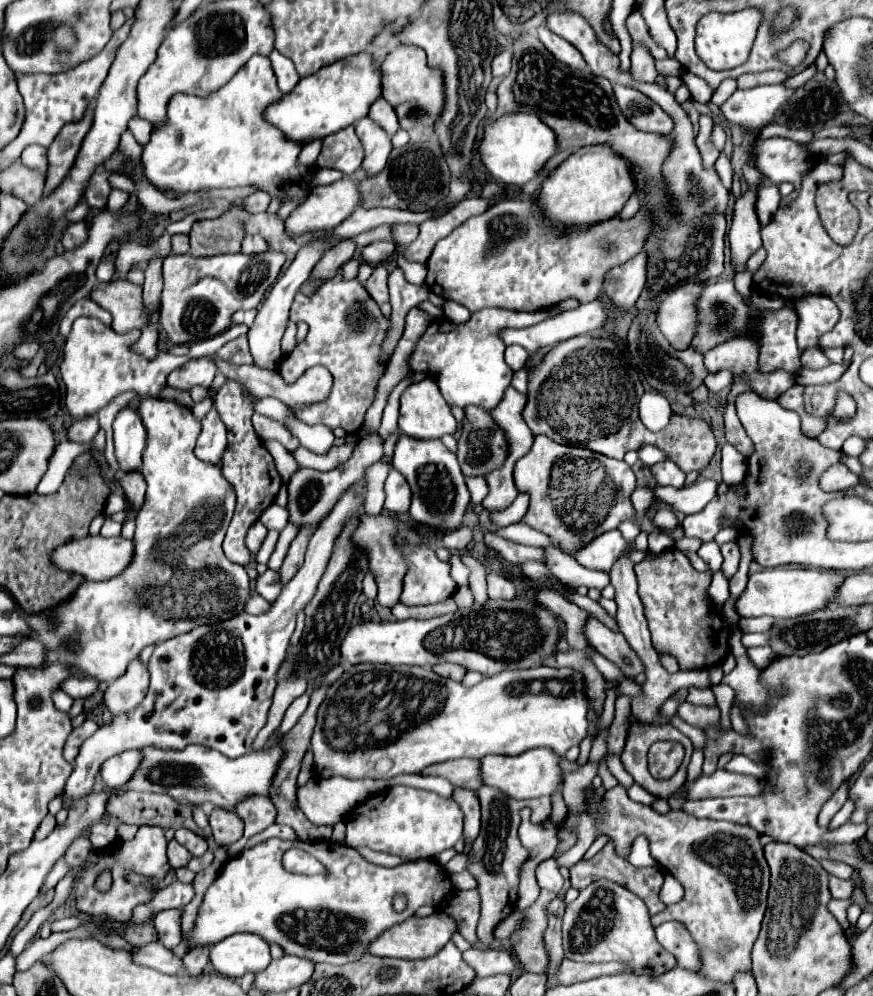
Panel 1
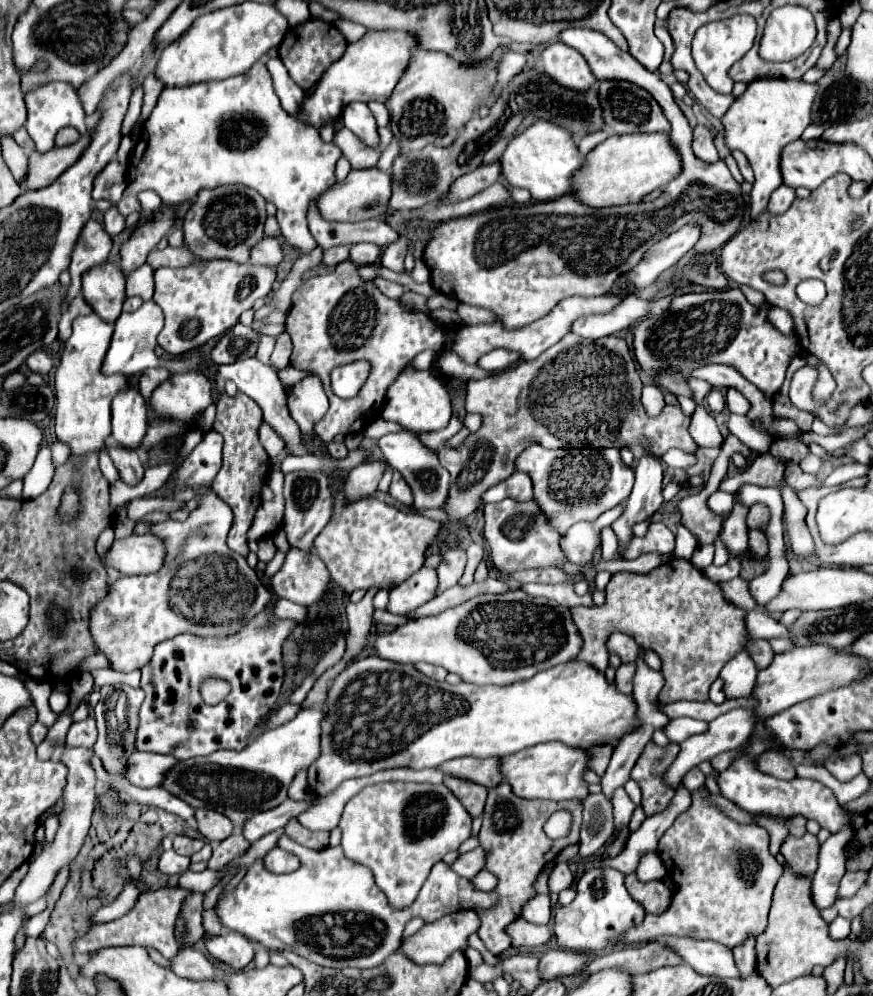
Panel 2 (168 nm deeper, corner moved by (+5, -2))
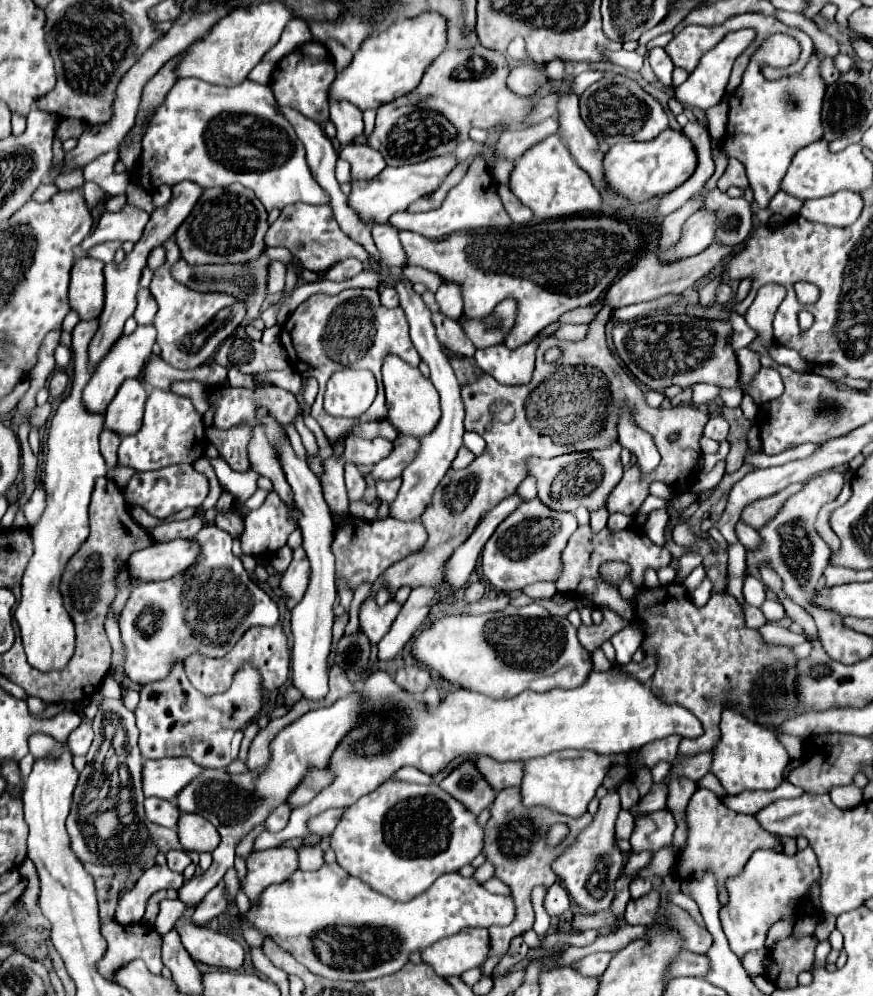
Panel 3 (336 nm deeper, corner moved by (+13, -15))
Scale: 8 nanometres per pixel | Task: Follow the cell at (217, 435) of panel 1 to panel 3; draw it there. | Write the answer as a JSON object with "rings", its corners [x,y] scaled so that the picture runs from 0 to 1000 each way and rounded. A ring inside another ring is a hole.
{"rings":[[[198,467],[180,473],[155,475],[141,491],[145,509],[159,507],[180,521],[191,521],[194,517],[212,509],[228,509],[237,499],[237,495],[239,495],[239,481],[233,475],[223,473],[221,467]]]}

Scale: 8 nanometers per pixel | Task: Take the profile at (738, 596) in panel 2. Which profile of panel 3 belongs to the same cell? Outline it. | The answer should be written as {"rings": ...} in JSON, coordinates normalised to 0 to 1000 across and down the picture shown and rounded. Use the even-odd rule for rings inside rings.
{"rings":[[[851,605],[851,613],[853,613],[853,628],[856,628],[856,630],[867,632],[867,630],[872,630],[874,626],[879,626],[879,621],[874,619],[874,615],[872,615],[867,609],[863,609],[863,607],[858,607],[858,605]]]}

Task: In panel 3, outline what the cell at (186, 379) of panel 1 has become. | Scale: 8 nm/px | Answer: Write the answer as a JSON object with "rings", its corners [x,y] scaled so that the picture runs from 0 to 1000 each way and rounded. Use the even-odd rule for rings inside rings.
{"rings":[[[175,391],[166,405],[166,421],[162,433],[157,437],[139,441],[136,467],[148,467],[157,473],[178,473],[203,465],[221,465],[233,457],[233,451],[228,451],[235,441],[233,431],[233,421],[223,413],[216,399]]]}

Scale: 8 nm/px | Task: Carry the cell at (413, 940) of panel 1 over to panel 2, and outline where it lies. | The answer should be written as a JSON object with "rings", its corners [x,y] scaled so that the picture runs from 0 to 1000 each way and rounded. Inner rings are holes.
{"rings":[[[526,914],[496,928],[487,928],[475,940],[462,942],[459,954],[478,968],[507,968],[519,956],[530,956],[535,944],[551,930],[544,914]]]}

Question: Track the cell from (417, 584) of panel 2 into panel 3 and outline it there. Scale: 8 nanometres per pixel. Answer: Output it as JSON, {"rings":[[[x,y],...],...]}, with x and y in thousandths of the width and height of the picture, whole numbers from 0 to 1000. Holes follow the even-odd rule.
{"rings":[[[427,601],[418,603],[411,611],[411,626],[416,630],[416,636],[425,642],[425,646],[434,646],[434,642],[446,634],[450,621],[457,617],[459,605],[448,601],[439,609],[434,609]]]}

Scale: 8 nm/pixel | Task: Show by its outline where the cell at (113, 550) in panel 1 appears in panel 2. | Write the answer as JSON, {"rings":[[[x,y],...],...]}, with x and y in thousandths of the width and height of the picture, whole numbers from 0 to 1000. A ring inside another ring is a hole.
{"rings":[[[150,536],[143,542],[132,542],[118,566],[132,568],[141,578],[180,574],[189,564],[189,546],[182,538]]]}

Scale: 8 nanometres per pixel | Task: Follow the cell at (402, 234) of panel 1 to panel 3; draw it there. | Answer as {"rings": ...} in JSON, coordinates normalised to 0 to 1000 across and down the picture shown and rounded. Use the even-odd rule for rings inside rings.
{"rings":[[[338,204],[322,212],[320,220],[308,228],[304,234],[304,246],[306,248],[329,248],[338,258],[345,260],[349,270],[372,274],[375,268],[381,268],[384,264],[407,258],[416,264],[423,262],[423,254],[400,236],[391,232],[386,222],[381,220],[381,212],[377,206],[354,206],[354,204]]]}

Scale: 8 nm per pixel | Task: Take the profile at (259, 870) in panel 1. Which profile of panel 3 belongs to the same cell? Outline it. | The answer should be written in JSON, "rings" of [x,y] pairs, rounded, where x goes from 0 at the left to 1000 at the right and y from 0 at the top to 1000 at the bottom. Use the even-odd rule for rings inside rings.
{"rings":[[[372,866],[363,874],[340,872],[326,887],[308,889],[265,933],[276,933],[278,927],[288,929],[372,983],[432,983],[457,975],[471,955],[482,955],[542,929],[583,929],[588,921],[585,901],[565,899],[544,883],[533,883],[526,877],[510,877],[475,903],[457,907],[402,881],[391,868]]]}

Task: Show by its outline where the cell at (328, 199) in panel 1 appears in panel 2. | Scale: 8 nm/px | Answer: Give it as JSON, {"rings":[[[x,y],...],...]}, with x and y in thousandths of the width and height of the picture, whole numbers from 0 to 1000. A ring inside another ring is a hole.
{"rings":[[[434,169],[420,171],[402,171],[393,183],[386,183],[381,191],[375,191],[363,199],[363,207],[368,207],[368,215],[377,221],[388,223],[411,223],[420,219],[434,219],[443,213],[443,203],[448,199],[448,175]]]}

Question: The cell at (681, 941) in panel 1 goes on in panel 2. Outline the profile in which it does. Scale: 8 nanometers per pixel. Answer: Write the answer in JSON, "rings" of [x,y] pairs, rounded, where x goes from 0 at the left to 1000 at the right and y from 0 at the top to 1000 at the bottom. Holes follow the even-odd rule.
{"rings":[[[757,942],[766,950],[775,950],[775,958],[782,960],[782,966],[794,970],[801,978],[814,978],[824,982],[847,982],[847,974],[840,964],[837,952],[824,946],[803,946],[787,942]]]}

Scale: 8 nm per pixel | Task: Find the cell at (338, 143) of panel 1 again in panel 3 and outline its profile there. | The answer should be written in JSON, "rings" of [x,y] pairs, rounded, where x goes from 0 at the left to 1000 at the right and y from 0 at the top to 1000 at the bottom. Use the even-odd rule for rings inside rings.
{"rings":[[[397,146],[391,150],[388,158],[400,162],[404,180],[427,180],[443,168],[436,154],[425,150],[423,146]]]}

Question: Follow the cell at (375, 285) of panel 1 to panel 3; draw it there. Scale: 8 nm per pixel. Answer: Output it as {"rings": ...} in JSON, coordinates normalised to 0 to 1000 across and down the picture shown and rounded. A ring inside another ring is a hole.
{"rings":[[[441,288],[436,290],[436,304],[446,310],[450,308],[457,308],[457,300],[455,300],[455,292],[450,288]]]}

